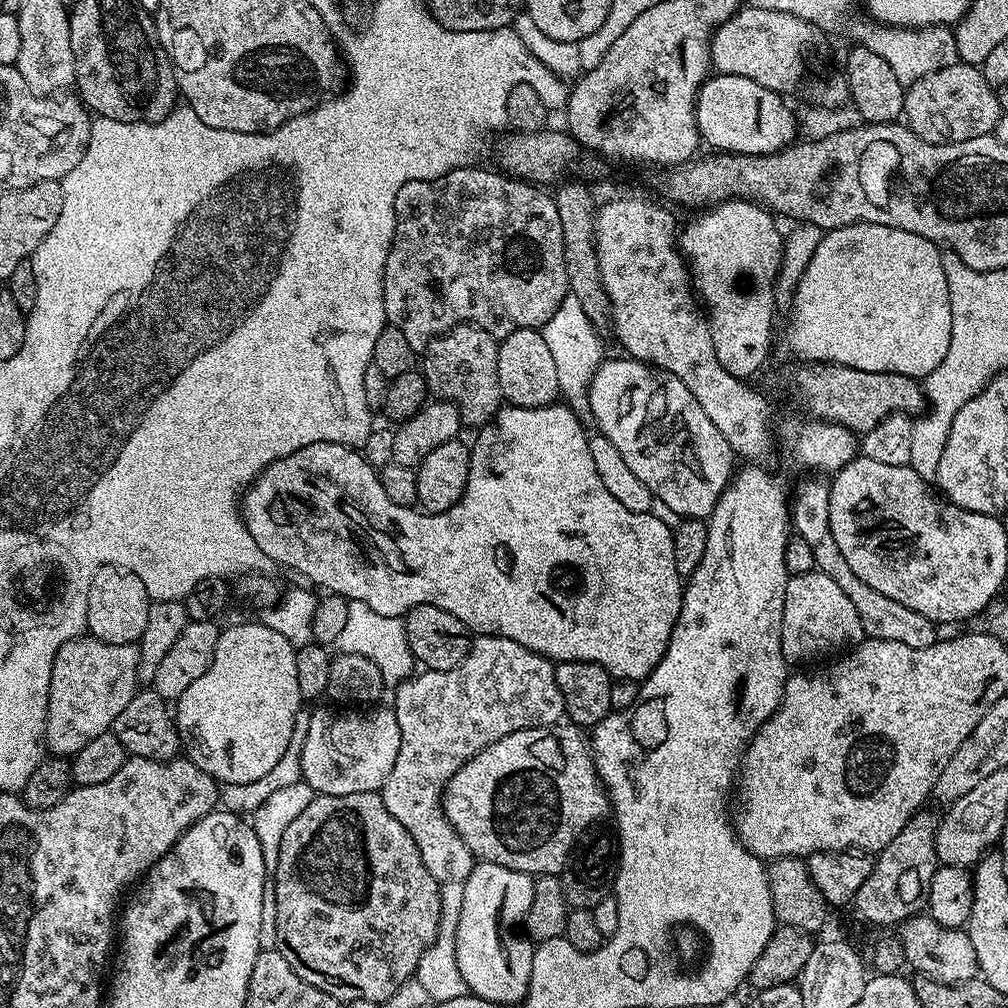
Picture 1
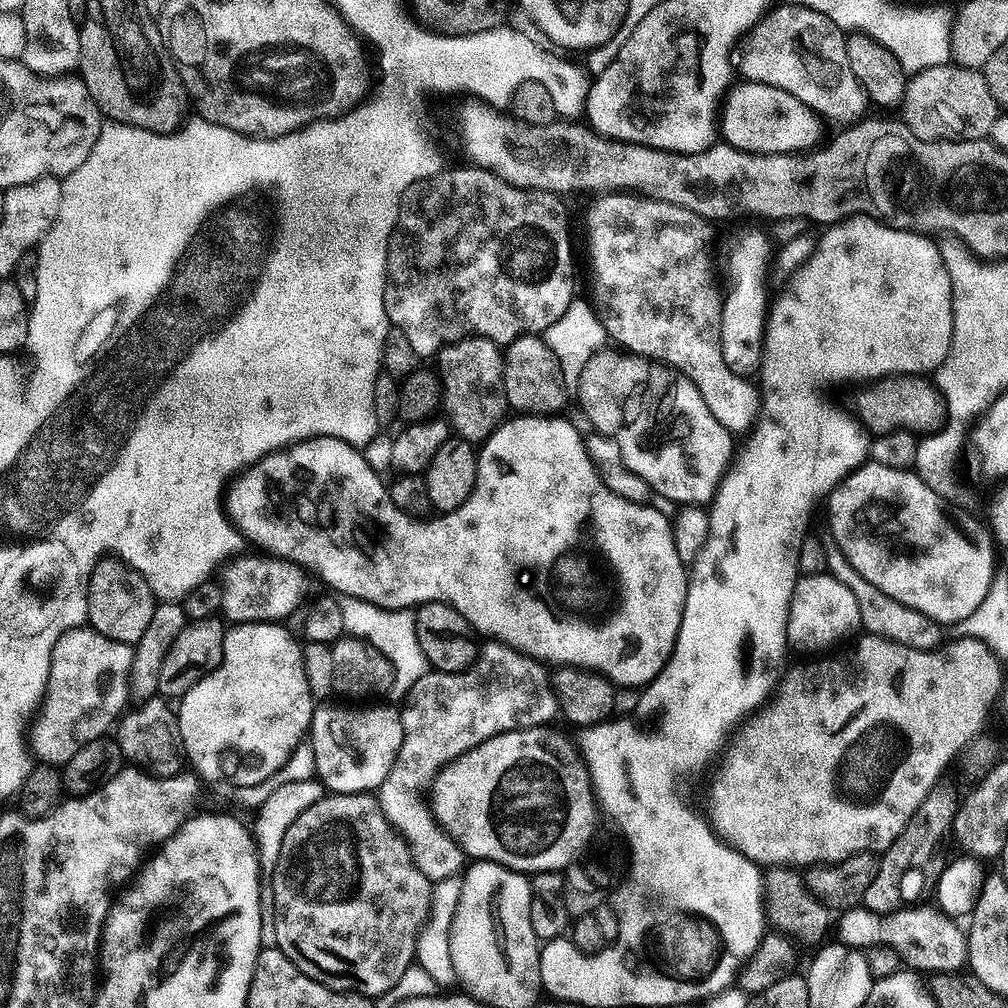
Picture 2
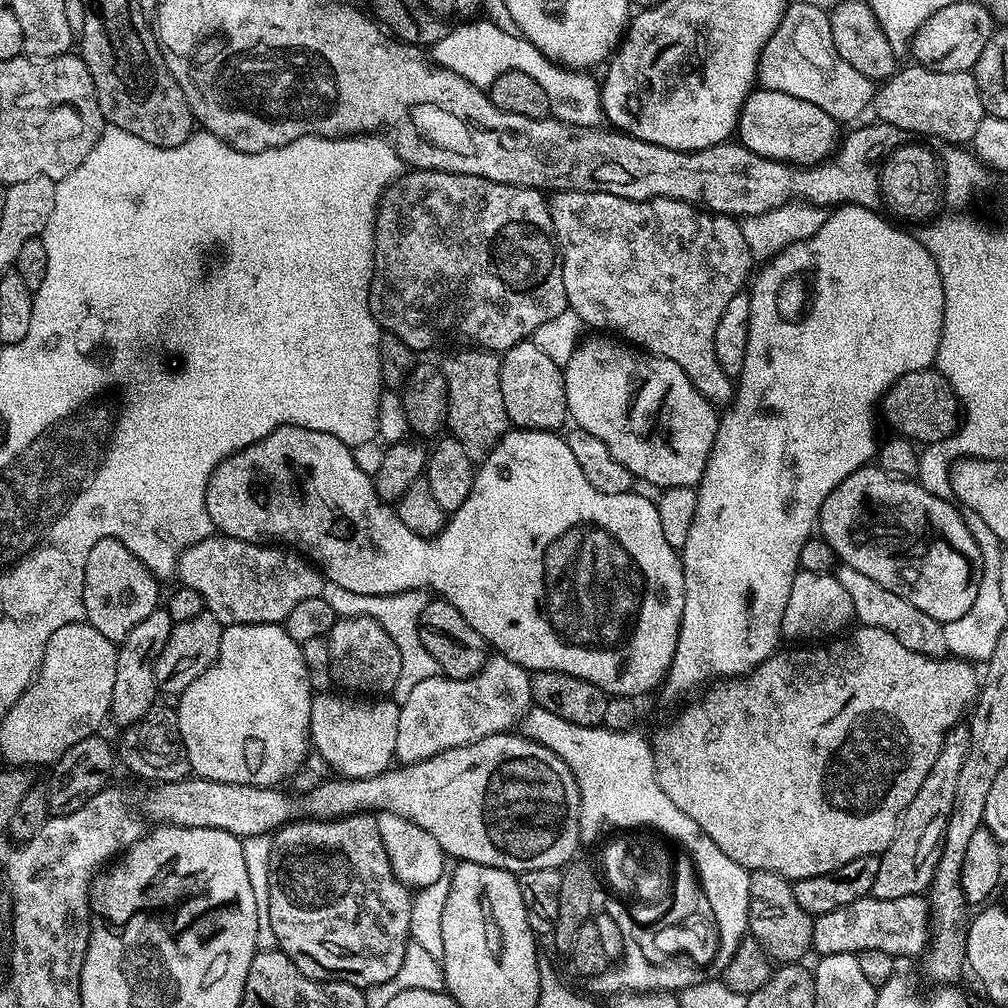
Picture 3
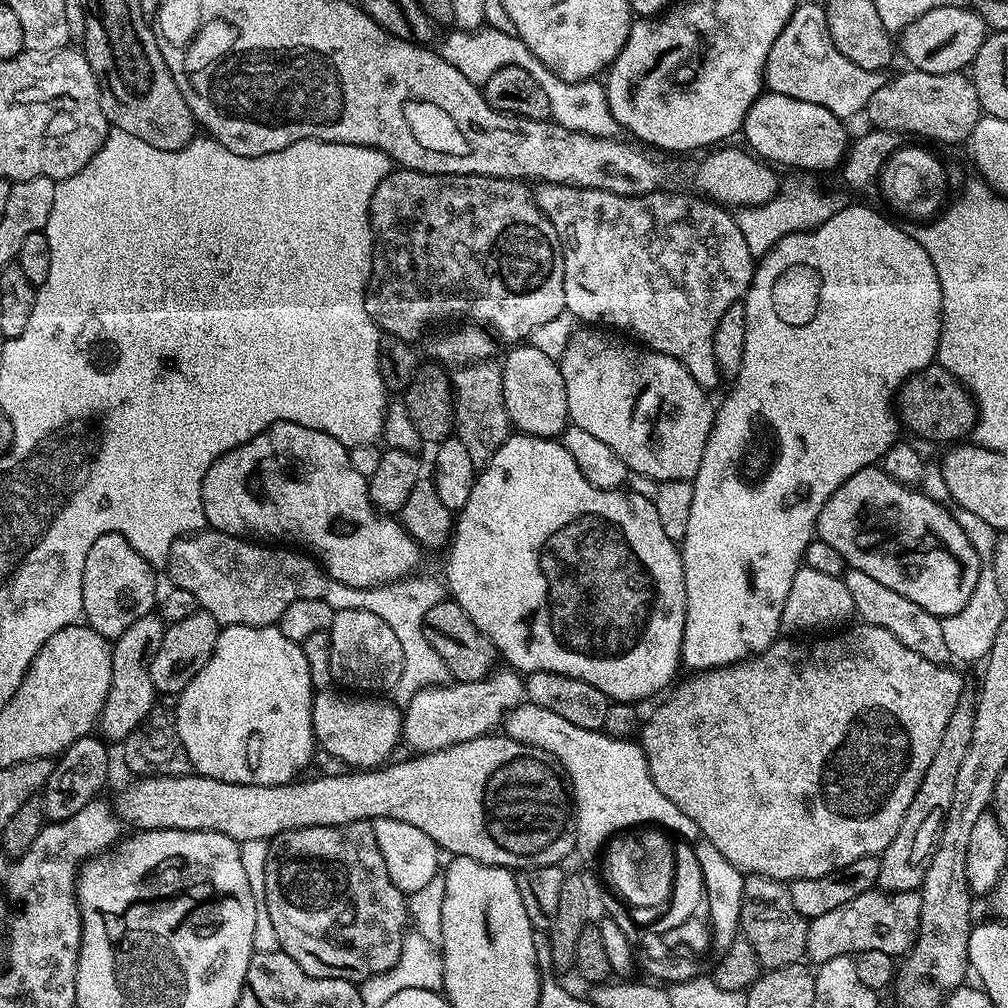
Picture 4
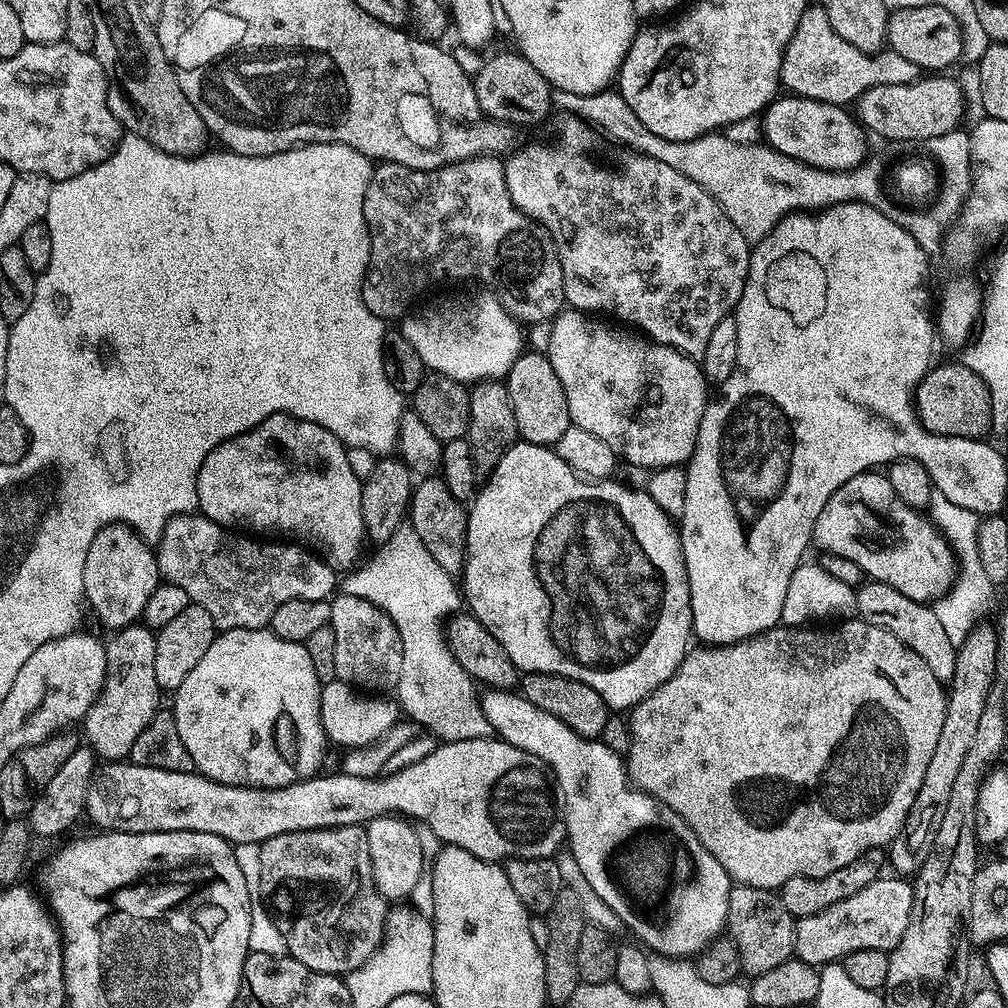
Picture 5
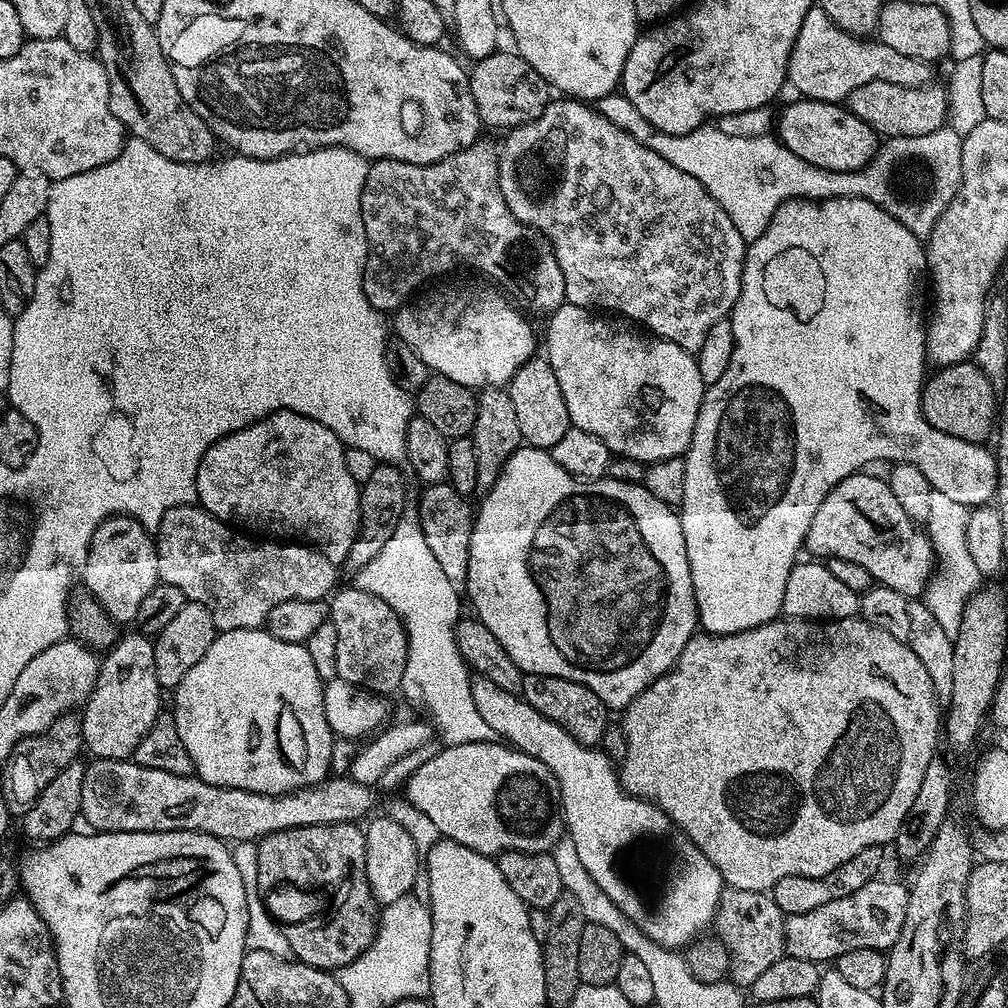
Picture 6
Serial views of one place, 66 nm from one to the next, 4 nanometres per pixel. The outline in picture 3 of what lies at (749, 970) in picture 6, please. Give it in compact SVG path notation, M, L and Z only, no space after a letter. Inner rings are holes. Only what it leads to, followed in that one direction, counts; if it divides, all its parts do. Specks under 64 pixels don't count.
M752 872L748 881L752 895L752 899L748 902L748 932L750 935L767 950L773 961L779 962L781 965L803 961L805 959L803 956L807 952L813 951L812 921L814 917L806 910L802 910L802 906L798 906L792 884L776 872Z

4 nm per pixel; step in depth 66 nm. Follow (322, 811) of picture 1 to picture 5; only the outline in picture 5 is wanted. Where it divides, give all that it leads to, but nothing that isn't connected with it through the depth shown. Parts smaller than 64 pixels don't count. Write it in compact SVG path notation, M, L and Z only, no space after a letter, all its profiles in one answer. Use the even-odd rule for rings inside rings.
M351 824L350 826L338 826L337 828L319 828L318 830L287 832L286 834L278 834L274 838L265 840L260 845L260 850L262 862L260 895L265 905L270 909L272 919L276 921L282 938L286 938L286 946L288 947L287 955L294 957L298 962L302 962L302 966L306 966L315 972L343 977L347 973L358 970L375 952L379 951L380 943L384 940L384 927L388 924L390 904L386 897L380 893L374 880L374 870L370 862L370 842L366 842L366 827Z

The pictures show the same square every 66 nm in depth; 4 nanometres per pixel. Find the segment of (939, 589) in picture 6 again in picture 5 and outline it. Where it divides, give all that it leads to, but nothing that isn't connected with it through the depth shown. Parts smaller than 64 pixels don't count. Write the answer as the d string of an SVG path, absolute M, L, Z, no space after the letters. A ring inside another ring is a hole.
M943 498L933 499L930 505L930 516L942 529L944 537L952 545L952 551L960 563L956 583L953 584L951 592L941 596L934 604L950 642L959 646L966 642L969 635L977 631L979 620L987 614L988 607L992 604L994 585L990 582L990 577L986 575L986 569L978 558L980 520L975 515L969 514L962 506L954 506L954 502Z

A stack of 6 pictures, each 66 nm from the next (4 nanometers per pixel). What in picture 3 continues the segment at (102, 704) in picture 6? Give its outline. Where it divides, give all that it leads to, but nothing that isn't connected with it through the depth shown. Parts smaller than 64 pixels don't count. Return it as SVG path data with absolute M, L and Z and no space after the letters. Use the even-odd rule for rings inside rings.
M158 606L126 638L119 641L116 657L118 658L118 670L114 670L114 698L112 699L111 719L117 720L120 726L127 726L138 722L142 714L146 714L153 708L158 700L158 689L154 678L154 661L158 654L162 654L162 646L166 646L166 638L172 633L172 619L167 607Z

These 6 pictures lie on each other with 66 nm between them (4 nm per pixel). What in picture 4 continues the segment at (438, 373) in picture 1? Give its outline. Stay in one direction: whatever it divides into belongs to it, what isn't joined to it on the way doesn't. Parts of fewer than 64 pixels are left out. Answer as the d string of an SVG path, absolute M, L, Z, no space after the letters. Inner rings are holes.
M489 358L469 362L459 365L451 373L452 401L456 411L454 436L462 442L462 446L466 446L470 462L477 466L488 464L510 435L508 415L502 398L502 367L494 361L495 359Z

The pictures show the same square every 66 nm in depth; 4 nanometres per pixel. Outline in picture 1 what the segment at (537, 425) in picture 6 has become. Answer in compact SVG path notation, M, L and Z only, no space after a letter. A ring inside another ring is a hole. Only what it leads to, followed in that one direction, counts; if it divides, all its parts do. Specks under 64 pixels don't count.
M519 328L499 341L498 382L501 397L514 408L544 408L561 399L558 370L550 355L550 346L546 346L543 331Z

